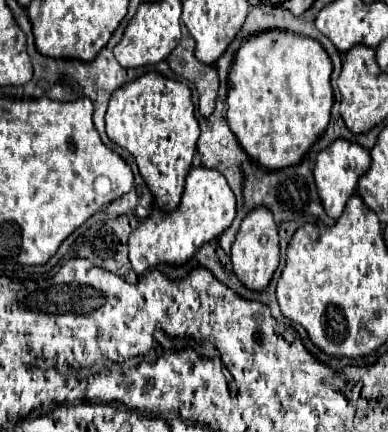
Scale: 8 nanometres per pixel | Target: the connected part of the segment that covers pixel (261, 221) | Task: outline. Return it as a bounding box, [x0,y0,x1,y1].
[230,207,280,291]

